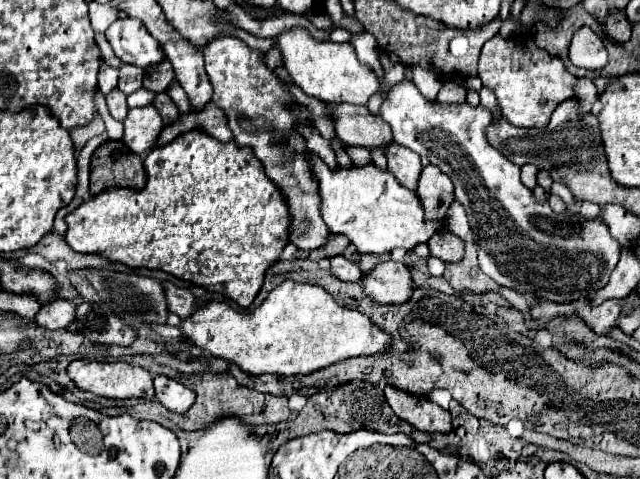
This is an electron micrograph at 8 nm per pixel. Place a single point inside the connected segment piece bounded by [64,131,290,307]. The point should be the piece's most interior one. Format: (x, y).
(207, 214)

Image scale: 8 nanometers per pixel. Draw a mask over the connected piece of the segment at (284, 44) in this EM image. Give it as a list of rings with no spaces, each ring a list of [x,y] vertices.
[[[290,29],[276,37],[278,49],[284,55],[284,67],[292,75],[294,83],[306,93],[324,103],[354,103],[354,105],[368,105],[368,99],[374,93],[384,93],[378,77],[374,75],[372,67],[360,63],[356,51],[350,43],[340,45],[332,41],[316,41],[304,29]]]

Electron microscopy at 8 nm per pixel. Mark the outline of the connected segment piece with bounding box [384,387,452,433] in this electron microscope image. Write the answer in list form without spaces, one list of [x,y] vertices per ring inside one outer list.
[[[386,387],[384,395],[386,395],[386,401],[392,407],[392,411],[400,419],[404,419],[412,427],[416,427],[418,431],[428,431],[428,433],[434,433],[434,431],[450,433],[452,431],[450,413],[444,411],[442,407],[438,407],[436,403],[432,403],[424,397],[414,397],[410,393],[404,393],[394,387]]]

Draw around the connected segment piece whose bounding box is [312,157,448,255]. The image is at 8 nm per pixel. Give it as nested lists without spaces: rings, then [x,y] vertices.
[[[318,157],[312,161],[320,181],[322,219],[334,233],[346,235],[360,253],[382,255],[392,253],[396,247],[412,251],[416,245],[428,243],[430,237],[448,231],[448,225],[424,219],[424,209],[418,197],[408,189],[402,189],[390,171],[380,171],[374,163],[330,171]]]

